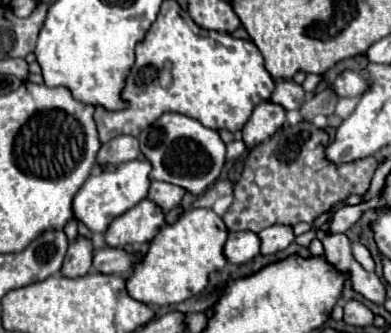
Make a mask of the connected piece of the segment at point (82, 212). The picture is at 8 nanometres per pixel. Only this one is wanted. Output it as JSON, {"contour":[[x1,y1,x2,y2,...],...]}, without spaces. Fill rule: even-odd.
{"contour":[[131,160,131,162,119,164,117,170,113,172,91,174,73,198,75,218,83,222,91,232,105,232,113,218,121,216,123,212,127,212,147,196,147,190,151,184,149,172,151,172,151,164,147,160]]}

